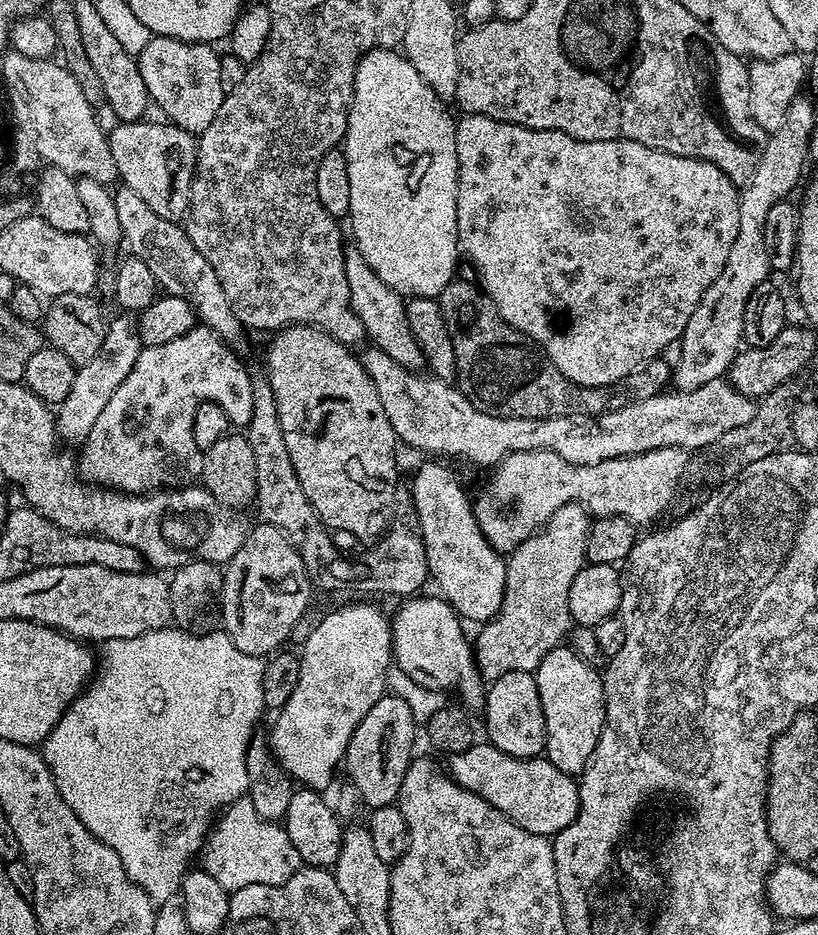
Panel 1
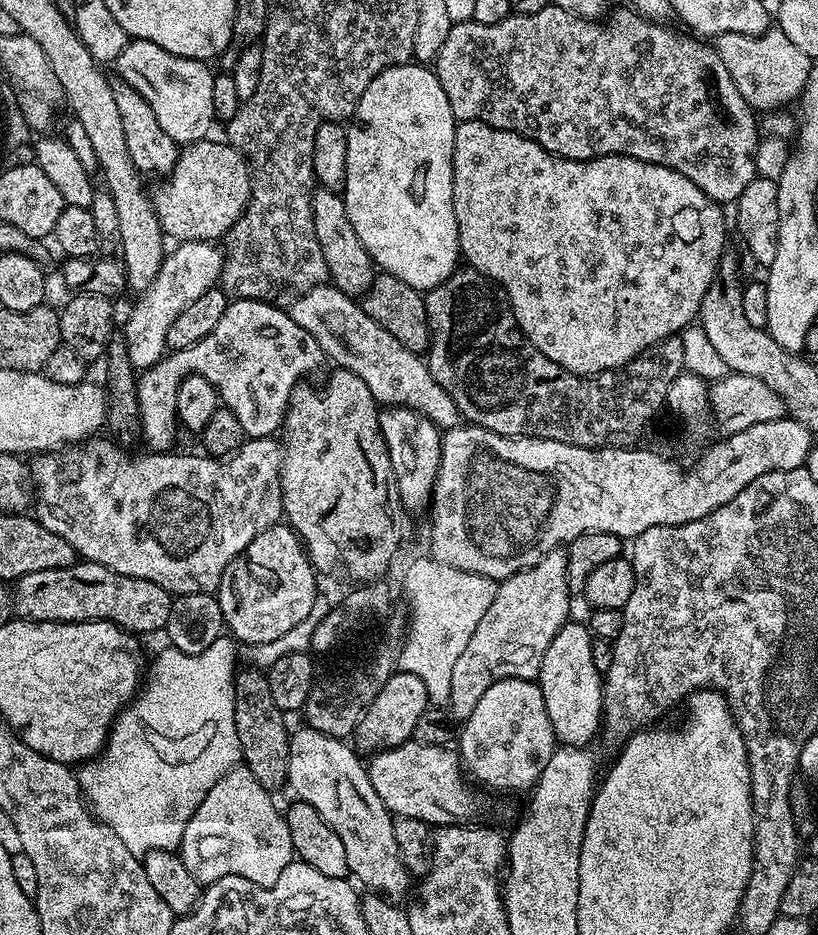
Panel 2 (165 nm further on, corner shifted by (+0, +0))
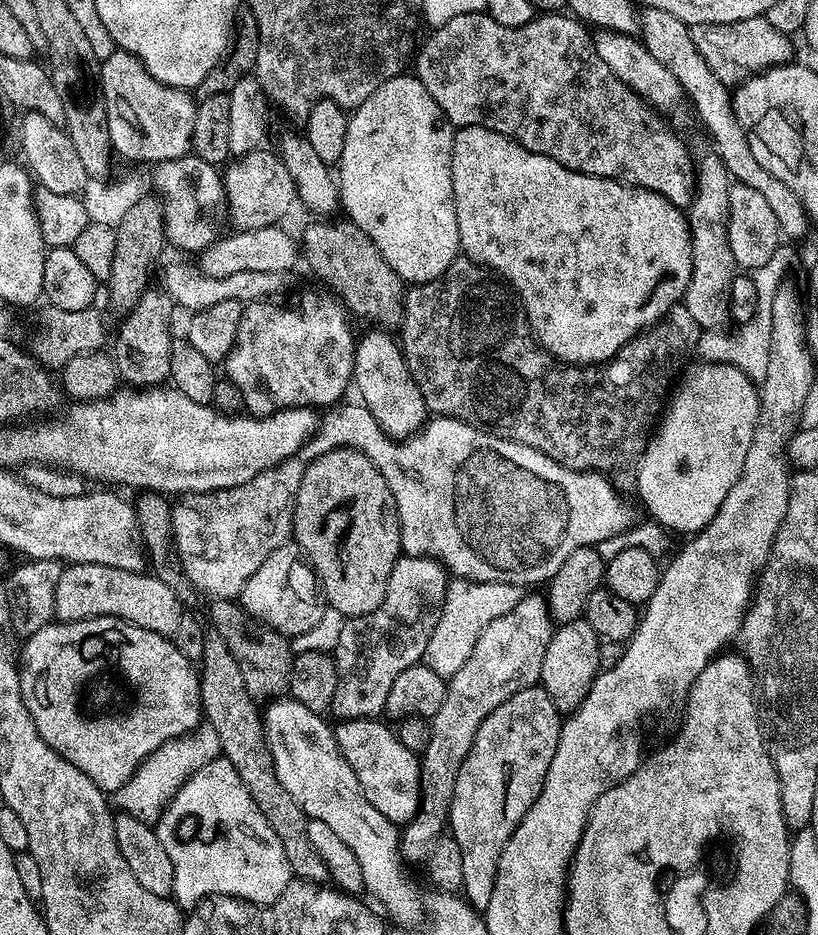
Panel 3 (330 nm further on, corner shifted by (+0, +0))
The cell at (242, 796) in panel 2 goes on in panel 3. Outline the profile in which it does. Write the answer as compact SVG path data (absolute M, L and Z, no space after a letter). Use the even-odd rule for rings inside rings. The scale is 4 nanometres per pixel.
M217 758L209 762L209 764L202 765L202 767L173 794L172 801L164 807L164 812L160 815L159 820L155 821L154 827L158 834L158 842L162 842L162 847L166 849L166 855L170 857L170 863L174 865L174 890L172 891L172 896L176 903L180 905L181 909L191 910L195 908L196 905L201 904L202 901L213 896L237 896L240 900L248 900L252 904L267 906L273 904L286 890L286 886L291 884L294 879L290 862L286 862L286 850L282 850L282 842L278 838L278 834L274 834L274 830L270 826L270 822L266 822L262 810L258 810L254 798L250 798L250 794L242 782L242 778L238 778L238 770L234 770L234 766L229 760Z

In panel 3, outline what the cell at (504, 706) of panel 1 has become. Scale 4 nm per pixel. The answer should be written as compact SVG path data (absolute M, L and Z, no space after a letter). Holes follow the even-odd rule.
M542 686L518 690L478 726L478 734L458 770L447 827L462 854L462 895L477 912L490 906L498 858L518 822L534 806L550 762L558 750L562 713Z

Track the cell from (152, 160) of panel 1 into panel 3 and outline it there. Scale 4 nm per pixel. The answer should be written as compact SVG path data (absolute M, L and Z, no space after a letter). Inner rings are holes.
M257 150L241 155L223 169L224 194L230 209L230 220L237 224L237 229L250 231L256 227L279 225L283 221L280 219L292 207L297 207L296 186L290 170L275 151L268 151Z

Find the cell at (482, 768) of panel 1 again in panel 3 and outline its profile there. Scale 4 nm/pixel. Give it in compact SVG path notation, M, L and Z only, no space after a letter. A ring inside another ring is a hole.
M380 718L340 720L334 728L336 745L340 747L350 770L354 770L362 786L362 794L368 799L370 806L374 806L374 810L379 810L381 814L386 814L392 824L403 826L413 820L420 810L420 756L406 750L406 746L402 746L402 742L396 737L395 731L391 727L387 728L382 721Z

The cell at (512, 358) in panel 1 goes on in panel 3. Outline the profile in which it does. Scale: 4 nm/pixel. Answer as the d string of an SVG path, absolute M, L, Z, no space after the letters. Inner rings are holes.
M457 258L442 275L430 282L411 285L404 293L403 302L404 317L398 325L398 336L402 341L404 357L408 363L410 374L414 378L414 382L418 382L418 390L422 390L422 398L426 402L429 413L436 416L449 416L455 420L472 424L476 428L483 428L485 432L492 432L495 436L530 446L534 450L554 458L554 462L558 462L567 468L573 468L575 472L591 470L601 474L611 474L610 479L617 486L633 483L633 473L640 463L640 456L648 444L650 433L669 399L670 389L673 387L674 381L681 375L685 365L689 363L688 355L691 354L692 356L697 351L697 344L702 331L698 322L694 322L690 310L686 310L683 306L677 306L670 309L659 324L653 324L652 327L644 329L629 344L622 346L622 350L618 350L618 354L611 360L595 366L563 364L536 343L536 338L532 335L532 327L528 324L528 316L524 313L524 306L515 291L491 268L485 268L482 264L475 264L474 261L467 258Z

